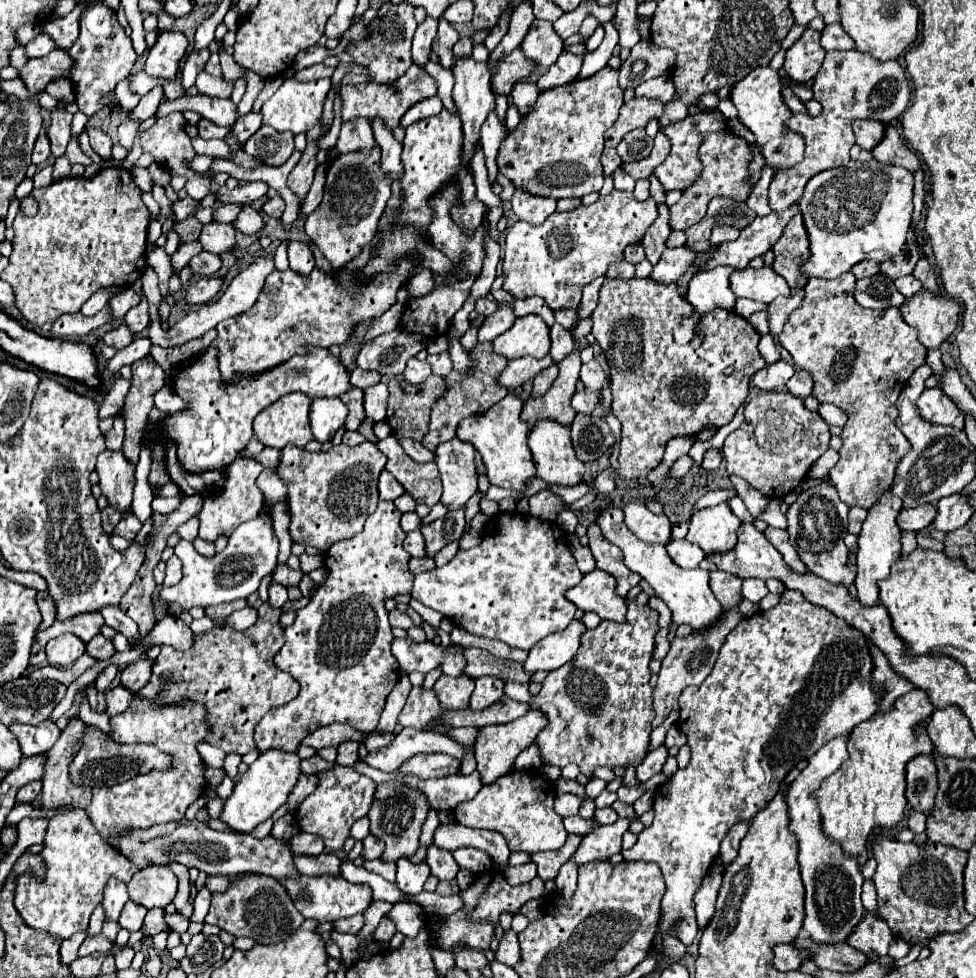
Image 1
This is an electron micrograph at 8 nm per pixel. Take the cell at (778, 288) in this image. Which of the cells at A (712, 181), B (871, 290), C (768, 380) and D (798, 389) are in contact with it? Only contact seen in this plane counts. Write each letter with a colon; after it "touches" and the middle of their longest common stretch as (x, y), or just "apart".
A: apart
B: apart
C: apart
D: apart

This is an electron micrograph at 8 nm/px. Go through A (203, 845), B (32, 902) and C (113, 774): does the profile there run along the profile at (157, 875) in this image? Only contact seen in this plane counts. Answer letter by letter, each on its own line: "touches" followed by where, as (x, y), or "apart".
A: touches (154, 865)
B: touches (134, 874)
C: apart

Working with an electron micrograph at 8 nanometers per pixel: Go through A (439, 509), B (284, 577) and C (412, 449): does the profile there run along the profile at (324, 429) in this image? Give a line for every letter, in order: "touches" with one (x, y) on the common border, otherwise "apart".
A: apart
B: apart
C: apart

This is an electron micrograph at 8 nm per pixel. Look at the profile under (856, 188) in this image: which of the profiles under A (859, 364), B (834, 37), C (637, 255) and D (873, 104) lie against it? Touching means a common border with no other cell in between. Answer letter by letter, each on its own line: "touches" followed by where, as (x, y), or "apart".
A: touches (829, 278)
B: apart
C: apart
D: touches (820, 172)

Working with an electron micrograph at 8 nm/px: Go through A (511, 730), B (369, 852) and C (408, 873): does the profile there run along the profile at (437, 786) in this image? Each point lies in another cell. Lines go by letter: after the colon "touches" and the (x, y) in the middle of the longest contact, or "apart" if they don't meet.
A: touches (480, 775)
B: apart
C: apart

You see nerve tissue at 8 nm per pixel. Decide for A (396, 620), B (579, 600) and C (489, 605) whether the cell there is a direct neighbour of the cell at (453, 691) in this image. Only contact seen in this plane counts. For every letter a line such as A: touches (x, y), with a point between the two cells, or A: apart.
A: apart
B: apart
C: apart

